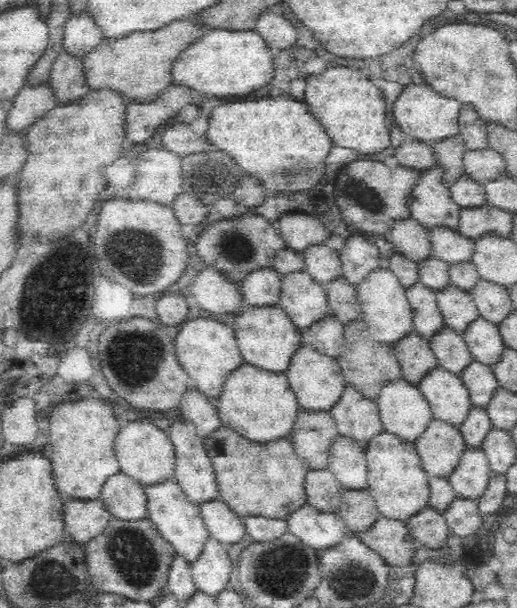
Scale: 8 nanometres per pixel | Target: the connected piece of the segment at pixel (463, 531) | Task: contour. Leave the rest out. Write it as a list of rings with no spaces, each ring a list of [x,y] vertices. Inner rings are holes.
[[[457,496],[441,513],[449,532],[459,537],[475,533],[481,525],[476,499]]]

